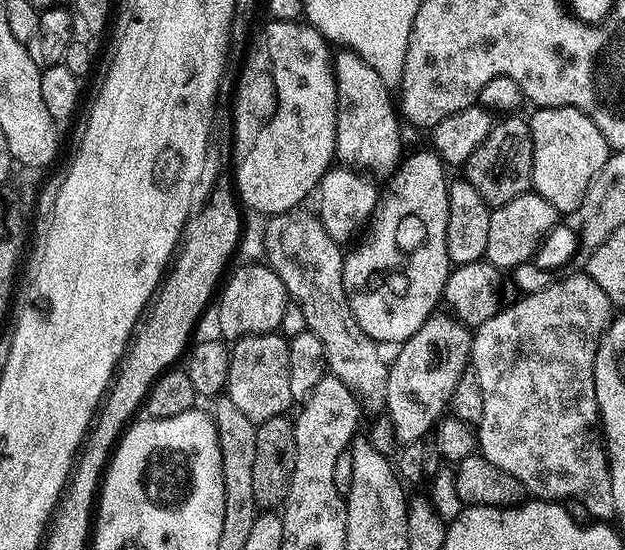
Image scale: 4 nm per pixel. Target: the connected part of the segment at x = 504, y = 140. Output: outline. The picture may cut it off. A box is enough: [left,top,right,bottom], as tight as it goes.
[464,116,534,208]

